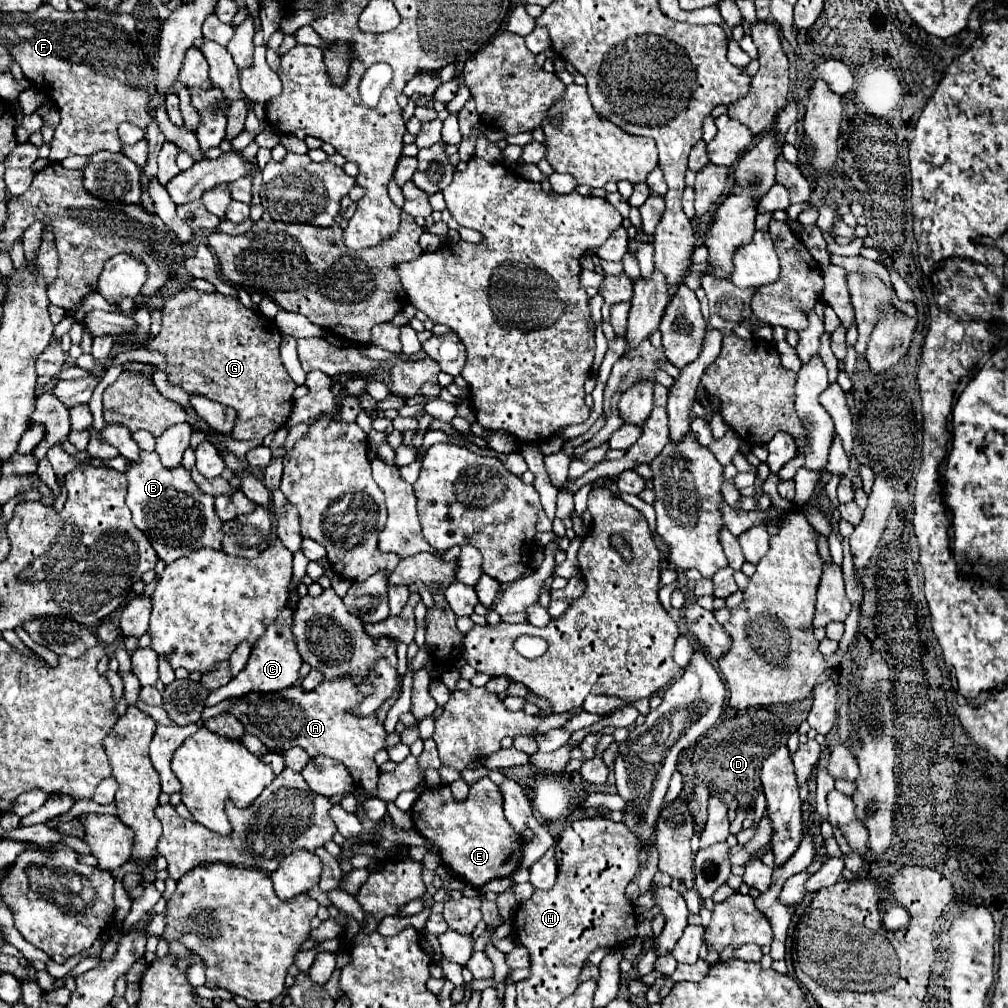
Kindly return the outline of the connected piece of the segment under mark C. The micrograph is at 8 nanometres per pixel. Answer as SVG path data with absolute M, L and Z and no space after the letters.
M289 607L281 609L275 621L267 621L265 633L253 645L253 651L251 651L251 657L249 657L249 663L245 665L245 669L237 677L233 677L227 685L223 685L221 689L211 691L207 697L207 705L217 705L223 699L239 697L239 695L245 695L247 691L271 693L271 691L283 691L283 689L295 685L299 679L299 669L303 665L303 659L297 651L297 643L291 633L291 625L293 625L293 611Z

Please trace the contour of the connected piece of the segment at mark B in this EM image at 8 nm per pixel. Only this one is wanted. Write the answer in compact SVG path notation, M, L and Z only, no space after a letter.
M141 451L141 461L129 467L127 479L127 505L131 509L133 523L149 537L159 559L173 563L199 547L221 549L223 521L215 513L213 497L199 491L199 487L191 481L187 469L167 469L161 465L155 453Z

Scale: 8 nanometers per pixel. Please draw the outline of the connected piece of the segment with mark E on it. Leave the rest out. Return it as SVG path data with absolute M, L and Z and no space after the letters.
M483 777L479 779L475 785L471 785L471 791L467 795L465 801L455 801L455 797L451 795L449 785L439 785L439 787L427 787L419 799L413 803L411 807L411 819L415 829L433 845L437 847L443 865L449 869L449 873L453 877L463 879L467 885L479 889L483 887L487 881L499 879L499 877L509 877L517 871L517 867L521 865L521 839L517 837L515 829L511 827L511 823L505 819L503 815L503 797L499 795L499 787L489 779Z

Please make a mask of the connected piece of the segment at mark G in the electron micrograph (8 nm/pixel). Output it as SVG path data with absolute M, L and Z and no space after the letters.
M185 289L167 299L163 307L163 325L161 331L147 345L149 351L159 351L167 357L167 381L179 385L187 393L203 395L207 399L219 401L227 407L233 407L237 413L235 427L231 437L241 439L265 439L269 433L277 431L285 425L291 405L293 405L293 389L295 383L283 367L279 345L281 331L273 319L261 315L255 309L247 309L235 297L227 297L221 293L205 293L197 289Z

